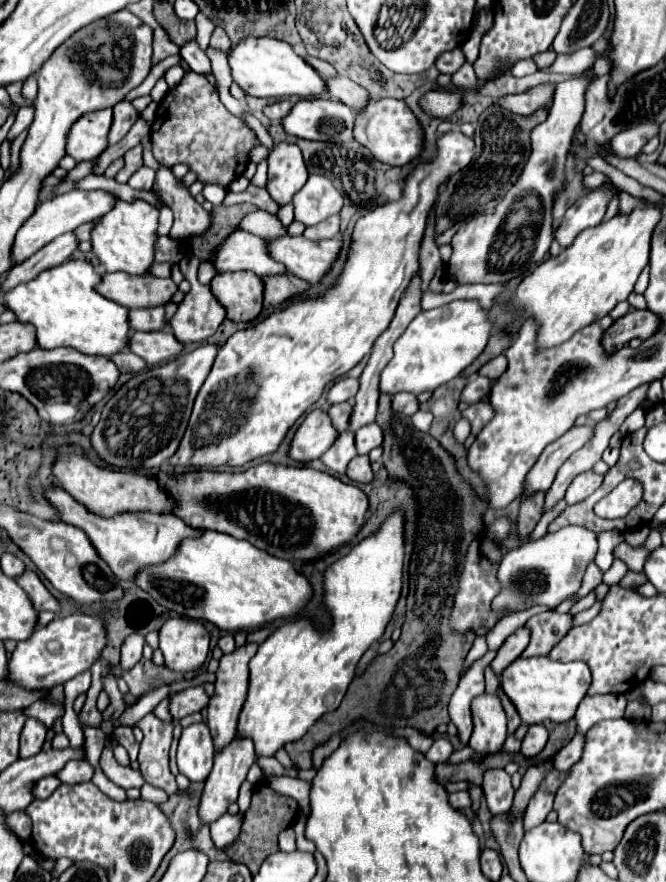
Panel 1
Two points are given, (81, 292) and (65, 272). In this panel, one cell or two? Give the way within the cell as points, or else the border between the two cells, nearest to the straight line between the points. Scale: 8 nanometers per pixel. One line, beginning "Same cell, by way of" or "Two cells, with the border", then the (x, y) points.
Same cell, by way of (69, 281)

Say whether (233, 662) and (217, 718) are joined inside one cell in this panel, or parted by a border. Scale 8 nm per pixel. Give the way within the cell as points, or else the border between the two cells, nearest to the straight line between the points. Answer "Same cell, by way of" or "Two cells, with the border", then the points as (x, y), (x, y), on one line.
Same cell, by way of (237, 670)

